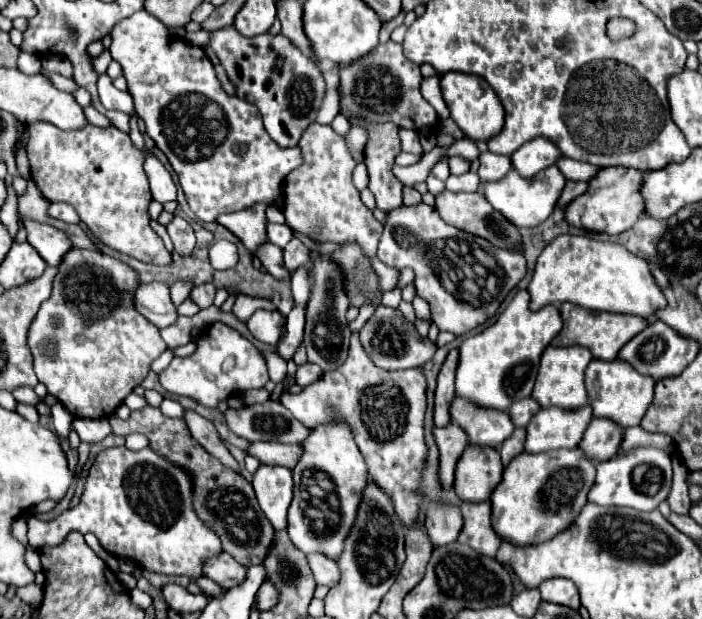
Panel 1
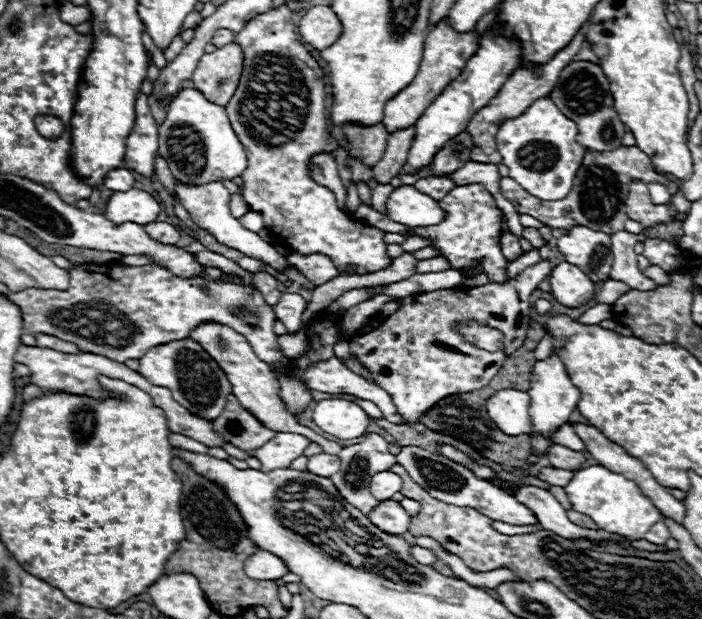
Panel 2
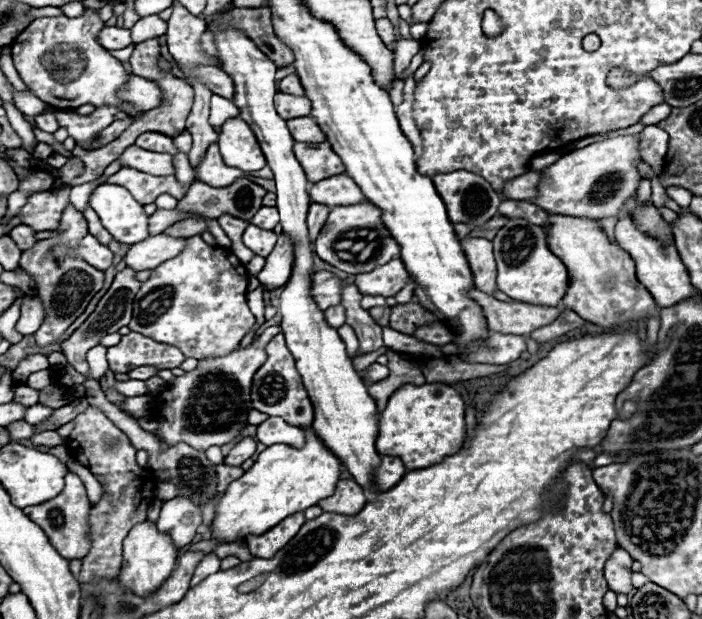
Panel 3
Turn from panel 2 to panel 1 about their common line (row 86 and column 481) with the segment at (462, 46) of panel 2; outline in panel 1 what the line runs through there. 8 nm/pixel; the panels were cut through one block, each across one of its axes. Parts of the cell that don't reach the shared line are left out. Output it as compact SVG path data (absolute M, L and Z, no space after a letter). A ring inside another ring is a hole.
M456 398L450 408L452 420L468 434L470 444L498 446L514 432L508 412L494 412L494 408L478 408L470 400Z

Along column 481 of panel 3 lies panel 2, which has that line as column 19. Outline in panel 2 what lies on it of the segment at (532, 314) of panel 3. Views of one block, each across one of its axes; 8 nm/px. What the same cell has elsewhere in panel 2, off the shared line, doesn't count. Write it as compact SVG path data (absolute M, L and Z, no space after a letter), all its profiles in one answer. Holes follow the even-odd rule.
M118 262L108 264L72 264L68 270L70 288L68 290L42 290L26 288L10 294L8 298L20 306L22 326L29 333L44 333L56 336L58 340L68 340L82 348L82 352L100 352L112 356L112 360L140 358L154 346L188 338L194 328L206 322L218 322L240 332L254 348L260 360L274 366L278 372L286 372L292 358L284 356L278 348L278 336L274 334L274 310L266 304L264 296L250 286L230 284L230 282L210 282L202 276L180 278L164 266L124 266ZM104 302L118 308L128 316L130 324L136 328L132 340L124 348L114 348L110 344L98 344L94 338L86 338L78 332L78 320L90 318L90 304Z

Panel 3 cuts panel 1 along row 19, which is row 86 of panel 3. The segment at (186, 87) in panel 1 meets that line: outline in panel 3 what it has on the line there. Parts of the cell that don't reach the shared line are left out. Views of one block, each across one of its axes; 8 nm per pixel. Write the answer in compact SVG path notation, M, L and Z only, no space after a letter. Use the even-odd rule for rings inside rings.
M132 76L126 84L126 88L122 88L120 96L122 96L122 100L128 100L136 108L142 108L142 110L152 110L152 108L160 106L160 102L162 102L158 86L140 76Z

